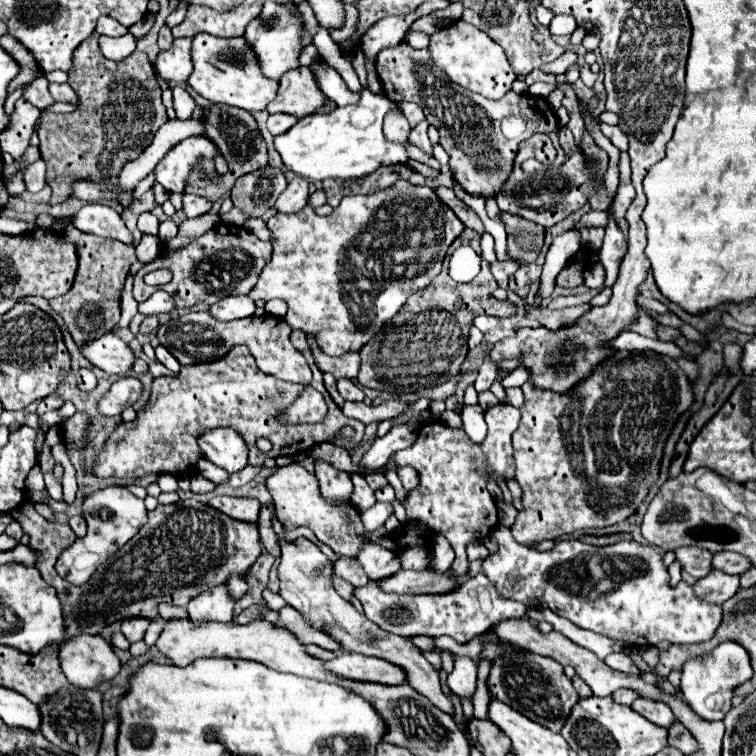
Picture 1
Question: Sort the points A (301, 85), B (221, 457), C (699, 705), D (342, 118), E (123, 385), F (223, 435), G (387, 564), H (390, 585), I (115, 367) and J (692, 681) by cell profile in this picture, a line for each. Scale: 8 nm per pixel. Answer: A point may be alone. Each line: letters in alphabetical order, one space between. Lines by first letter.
A
B F
C J
D
E
G
H
I

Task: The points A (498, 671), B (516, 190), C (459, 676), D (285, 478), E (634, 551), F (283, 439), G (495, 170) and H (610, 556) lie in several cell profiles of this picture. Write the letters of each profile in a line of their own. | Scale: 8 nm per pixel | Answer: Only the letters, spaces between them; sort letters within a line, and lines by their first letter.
A
B
C
D
E H
F
G

